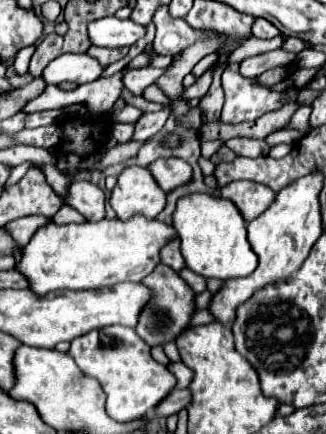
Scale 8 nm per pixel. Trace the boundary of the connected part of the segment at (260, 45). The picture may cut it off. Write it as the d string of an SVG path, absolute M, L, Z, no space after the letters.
M278 35L274 39L246 39L240 47L236 47L230 55L230 63L240 63L242 59L246 57L252 57L252 55L260 55L260 53L266 53L266 51L272 51L272 49L280 49L284 43L284 39Z

